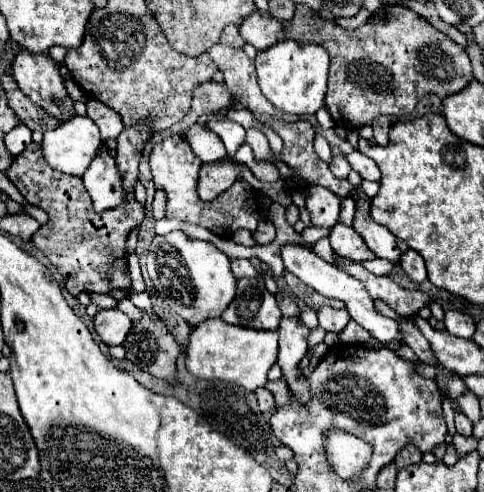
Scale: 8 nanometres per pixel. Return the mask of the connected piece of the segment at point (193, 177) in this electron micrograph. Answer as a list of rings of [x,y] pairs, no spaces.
[[[169,136],[153,148],[151,172],[153,172],[157,188],[163,188],[167,192],[167,216],[205,226],[221,238],[231,238],[241,228],[247,228],[253,232],[259,222],[259,216],[255,214],[255,210],[247,210],[247,200],[253,196],[253,190],[245,190],[243,182],[235,182],[229,190],[219,194],[215,200],[203,202],[197,194],[201,164],[203,162],[193,154],[189,142],[181,136]]]

